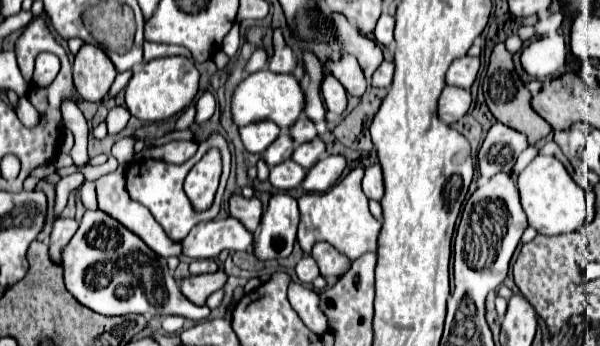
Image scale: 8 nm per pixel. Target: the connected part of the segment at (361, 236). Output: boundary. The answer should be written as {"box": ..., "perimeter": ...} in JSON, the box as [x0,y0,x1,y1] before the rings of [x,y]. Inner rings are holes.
{"box":[298,169,380,261],"perimeter":[[[352,169],[344,179],[340,179],[328,191],[304,193],[298,199],[298,207],[300,207],[298,241],[306,253],[310,253],[316,241],[328,241],[338,253],[346,255],[350,261],[358,259],[366,251],[376,251],[376,237],[380,233],[380,223],[370,215],[368,199],[360,189],[362,175],[364,175],[362,169]]]}

